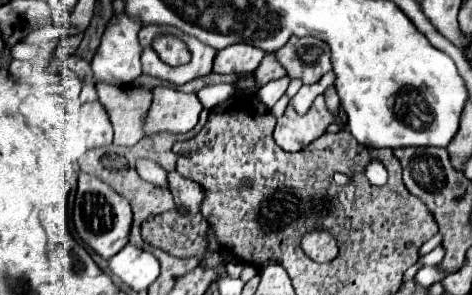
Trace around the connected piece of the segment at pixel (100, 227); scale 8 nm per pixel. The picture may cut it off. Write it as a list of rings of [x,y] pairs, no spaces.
[[[80,174],[78,192],[74,200],[74,228],[78,236],[94,252],[98,252],[102,258],[108,260],[128,244],[130,224],[132,224],[132,208],[128,200],[122,198],[118,192],[114,192],[108,184],[104,184],[96,176]]]

